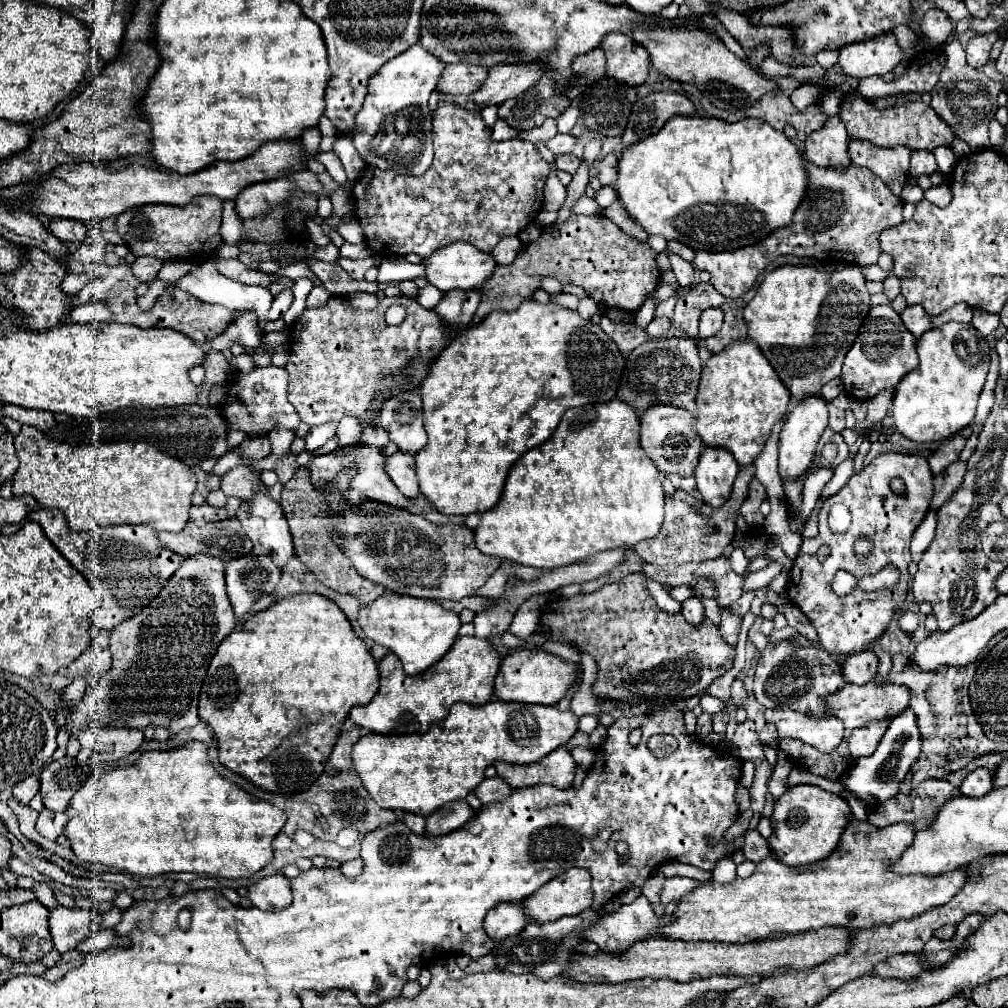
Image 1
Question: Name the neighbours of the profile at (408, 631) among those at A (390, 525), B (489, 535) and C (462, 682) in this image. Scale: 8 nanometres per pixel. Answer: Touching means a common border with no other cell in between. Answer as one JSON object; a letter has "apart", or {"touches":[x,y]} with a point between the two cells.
{"A":{"touches":[412,596]},"B":"apart","C":{"touches":[427,667]}}

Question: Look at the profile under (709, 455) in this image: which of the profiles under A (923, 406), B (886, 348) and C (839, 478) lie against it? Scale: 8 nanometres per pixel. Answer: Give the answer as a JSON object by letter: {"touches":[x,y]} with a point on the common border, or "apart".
{"A":"apart","B":"apart","C":"apart"}

